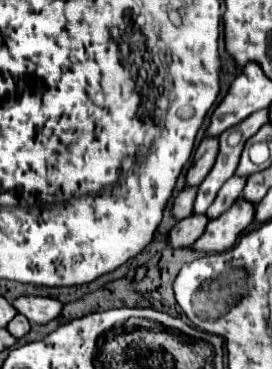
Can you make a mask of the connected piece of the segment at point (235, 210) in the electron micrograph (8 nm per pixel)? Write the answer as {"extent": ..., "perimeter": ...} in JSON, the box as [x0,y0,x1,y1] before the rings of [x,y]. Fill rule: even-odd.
{"extent":[193,198,255,252],"perimeter":[[[237,198],[227,212],[215,220],[209,220],[207,230],[193,244],[193,248],[201,252],[225,252],[235,246],[239,234],[253,222],[253,218],[255,204],[245,198]]]}

